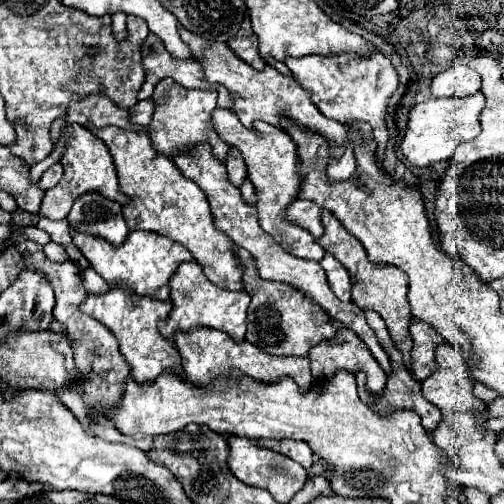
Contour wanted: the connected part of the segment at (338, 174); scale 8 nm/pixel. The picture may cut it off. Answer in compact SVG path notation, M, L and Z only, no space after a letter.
M352 145L346 147L344 155L336 161L332 159L330 165L328 165L328 179L330 181L344 181L344 179L352 179L354 175L354 151L352 151Z

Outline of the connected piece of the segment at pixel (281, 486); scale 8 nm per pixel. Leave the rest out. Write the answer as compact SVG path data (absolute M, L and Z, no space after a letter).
M234 435L228 437L228 447L230 447L230 453L228 453L230 471L246 485L268 489L278 503L288 503L298 493L298 489L304 485L304 481L308 479L308 473L304 471L304 467L300 467L292 459L288 459L272 449L252 445L252 441L246 437L234 437Z

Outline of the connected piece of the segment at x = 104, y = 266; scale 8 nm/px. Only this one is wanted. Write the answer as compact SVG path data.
M70 227L70 235L72 235L74 243L80 247L82 255L92 263L94 271L98 271L108 285L112 285L112 287L124 285L124 287L132 289L136 295L148 295L148 297L162 299L162 301L166 301L170 297L168 281L174 275L174 271L178 269L178 265L182 261L194 259L186 247L180 247L180 243L176 243L164 235L150 233L150 231L130 231L128 239L120 247L112 247L106 239L102 241L100 237L84 235L72 227Z

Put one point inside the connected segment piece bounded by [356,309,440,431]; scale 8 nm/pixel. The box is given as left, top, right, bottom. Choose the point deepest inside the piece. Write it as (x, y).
(402, 392)

